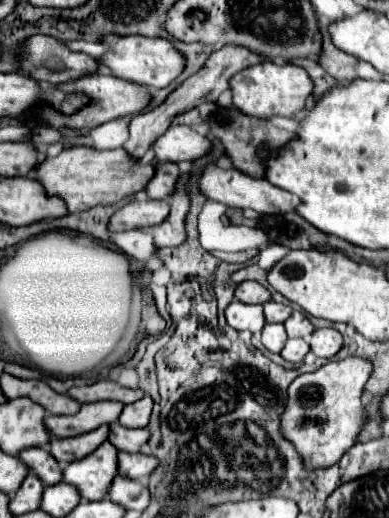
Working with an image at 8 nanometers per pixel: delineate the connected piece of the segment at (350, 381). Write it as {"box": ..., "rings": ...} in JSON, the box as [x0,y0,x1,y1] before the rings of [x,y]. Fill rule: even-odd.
{"box":[281,356,371,470],"rings":[[[349,356],[345,360],[329,361],[319,370],[315,370],[311,374],[301,374],[291,382],[289,392],[287,392],[289,394],[287,406],[285,406],[285,412],[281,414],[281,434],[285,436],[285,440],[295,444],[297,454],[301,456],[305,468],[309,468],[309,470],[329,468],[335,462],[339,462],[339,458],[355,444],[355,438],[363,426],[361,396],[363,396],[363,386],[367,382],[369,374],[371,374],[371,364],[367,360]]]}

